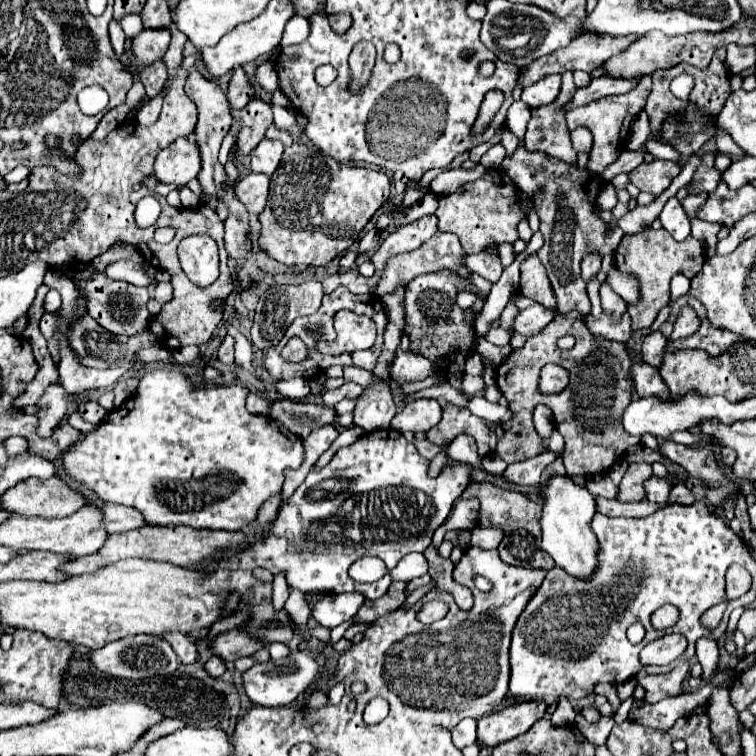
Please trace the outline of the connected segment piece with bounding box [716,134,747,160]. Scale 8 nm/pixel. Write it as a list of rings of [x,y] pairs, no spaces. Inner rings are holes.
[[[728,134],[716,136],[716,148],[718,148],[718,152],[730,156],[732,160],[740,160],[740,158],[747,155],[744,150],[740,150],[740,146],[736,146],[736,144],[732,142],[732,138],[730,138]]]

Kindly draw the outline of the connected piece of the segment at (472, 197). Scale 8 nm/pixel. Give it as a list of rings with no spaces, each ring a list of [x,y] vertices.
[[[494,168],[487,170],[486,176],[470,184],[464,184],[452,194],[442,196],[440,206],[436,210],[438,228],[442,232],[454,232],[460,238],[460,244],[468,254],[480,252],[488,242],[516,242],[518,238],[516,226],[522,218],[526,218],[526,214],[520,210],[514,198],[516,190],[512,188],[503,190],[499,170]]]

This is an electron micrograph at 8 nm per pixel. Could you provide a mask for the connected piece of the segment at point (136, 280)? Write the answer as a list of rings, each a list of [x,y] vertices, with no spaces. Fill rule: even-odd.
[[[118,260],[114,264],[108,264],[104,272],[108,272],[110,278],[124,280],[124,282],[130,282],[134,286],[150,286],[152,284],[152,280],[144,274],[142,264],[134,264],[130,260]]]

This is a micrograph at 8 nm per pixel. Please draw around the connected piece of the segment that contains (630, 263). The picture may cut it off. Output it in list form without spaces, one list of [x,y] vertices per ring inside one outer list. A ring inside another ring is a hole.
[[[646,228],[644,232],[624,236],[618,250],[616,250],[614,264],[622,272],[634,272],[640,280],[640,286],[642,286],[642,300],[636,306],[628,306],[628,314],[632,316],[632,330],[650,328],[656,314],[660,312],[660,308],[664,308],[670,302],[672,276],[678,272],[684,272],[688,278],[692,278],[704,266],[704,260],[706,260],[704,248],[692,236],[688,236],[682,242],[676,242],[670,236],[670,232],[666,232],[664,228],[660,228],[660,230]]]

